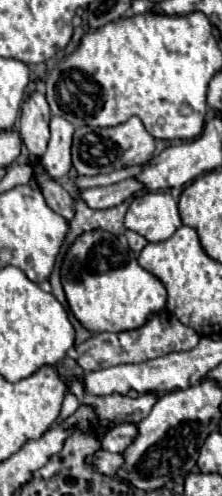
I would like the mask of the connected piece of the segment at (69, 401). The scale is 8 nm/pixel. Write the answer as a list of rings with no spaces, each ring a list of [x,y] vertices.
[[[72,394],[65,395],[62,402],[59,417],[55,421],[55,424],[62,423],[65,419],[67,419],[70,415],[72,415],[77,410],[79,405],[80,402],[75,395]]]

